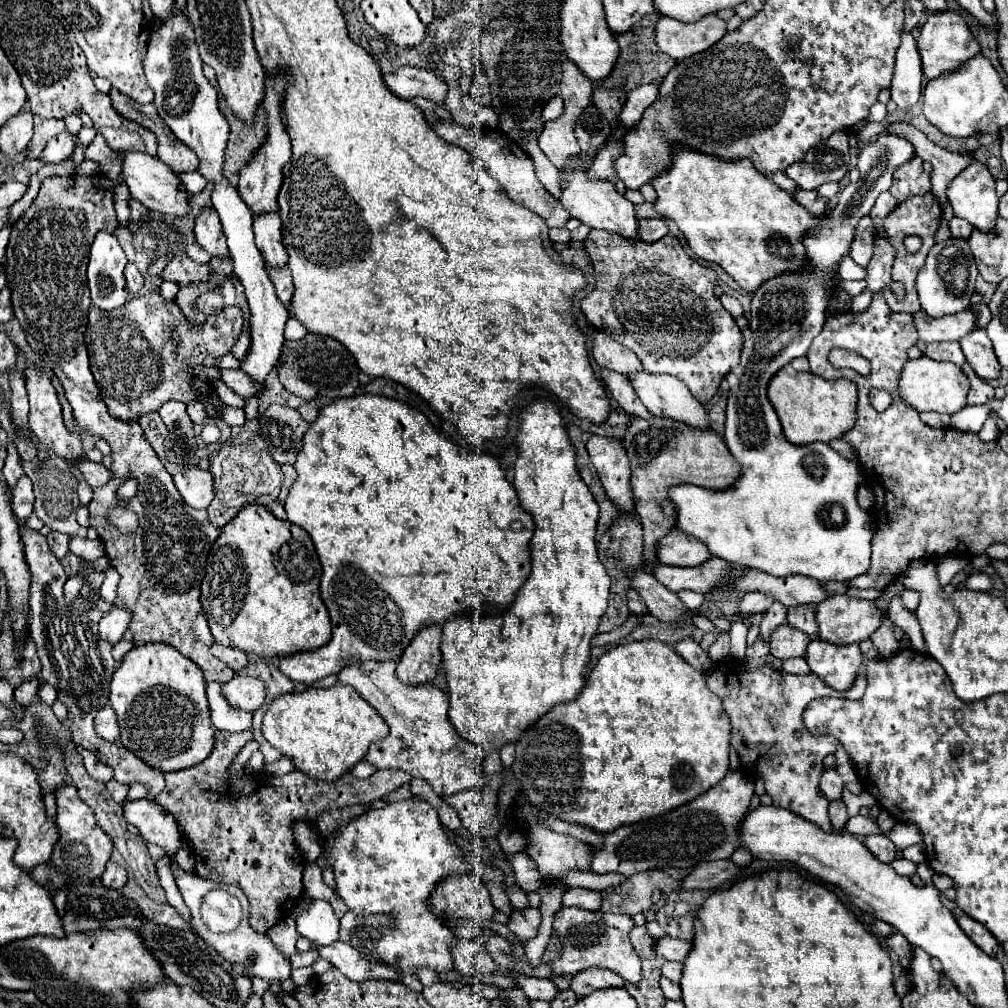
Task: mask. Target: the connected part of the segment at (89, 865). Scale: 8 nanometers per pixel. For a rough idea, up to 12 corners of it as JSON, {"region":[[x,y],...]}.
{"region":[[63,784],[51,862],[67,880],[95,882],[113,840]]}

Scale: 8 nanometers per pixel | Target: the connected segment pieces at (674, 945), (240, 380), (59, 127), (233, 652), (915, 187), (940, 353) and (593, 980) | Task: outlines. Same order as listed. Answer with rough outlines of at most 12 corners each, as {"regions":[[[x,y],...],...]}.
{"regions":[[[659,938],[655,952],[665,960],[683,962],[693,942]],[[223,370],[221,380],[237,394],[259,396],[257,388],[241,370]],[[35,116],[29,158],[39,158],[47,140],[65,132],[63,120]],[[217,642],[211,654],[235,672],[247,666],[247,654],[223,648]],[[913,156],[893,174],[891,194],[903,202],[931,192],[923,160]],[[957,342],[929,344],[925,354],[931,360],[965,364]],[[589,968],[571,978],[581,998],[601,988],[623,988],[615,972]]]}

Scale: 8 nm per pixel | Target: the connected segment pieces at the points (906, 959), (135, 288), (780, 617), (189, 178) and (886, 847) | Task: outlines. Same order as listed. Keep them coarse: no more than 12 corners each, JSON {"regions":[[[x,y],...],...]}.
{"regions":[[[903,934],[887,938],[889,948],[899,956],[901,966],[909,968],[913,946]],[[133,262],[125,266],[127,288],[137,294],[143,288],[143,274]],[[773,602],[761,620],[761,638],[787,624],[787,608]],[[197,170],[181,174],[183,188],[199,194],[209,182]],[[885,834],[867,836],[865,846],[881,862],[891,864],[897,848]]]}

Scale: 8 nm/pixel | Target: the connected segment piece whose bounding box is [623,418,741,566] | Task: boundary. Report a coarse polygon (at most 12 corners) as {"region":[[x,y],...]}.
{"region":[[633,418],[631,460],[645,564],[677,522],[667,490],[729,488],[725,440],[669,418]]}

